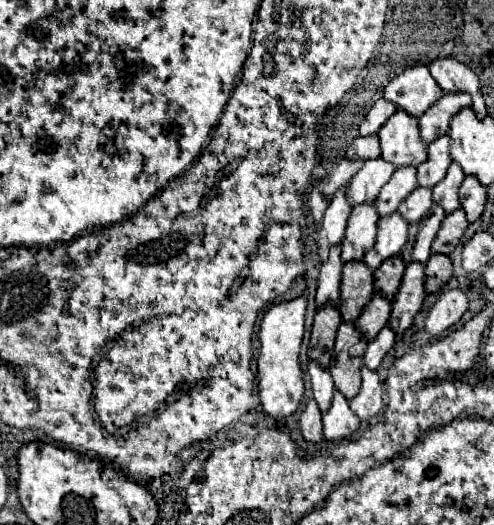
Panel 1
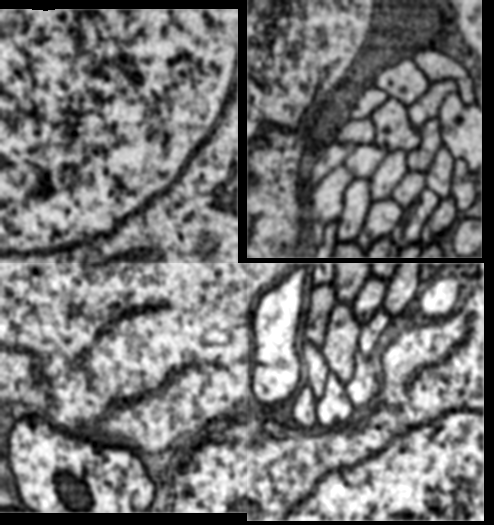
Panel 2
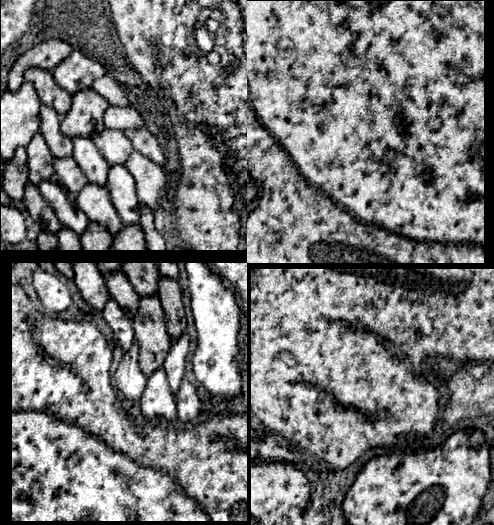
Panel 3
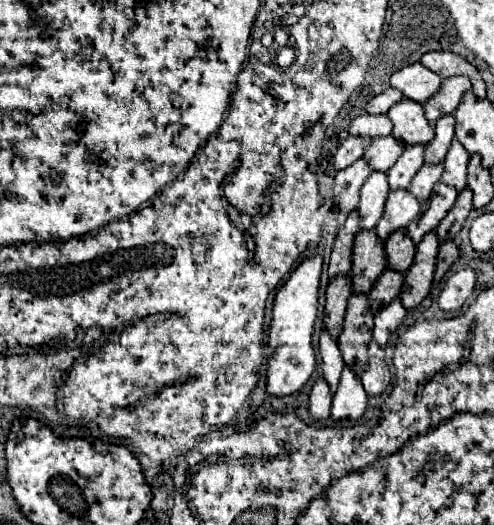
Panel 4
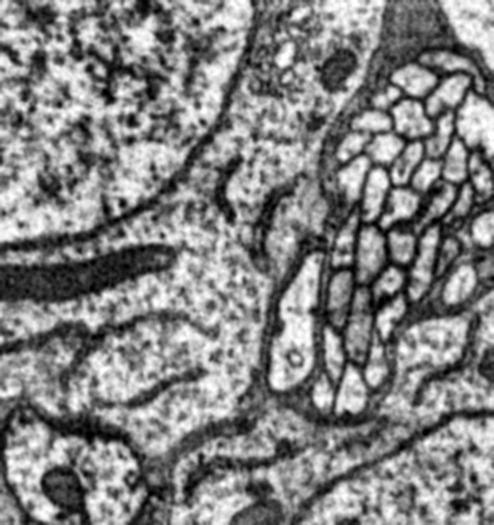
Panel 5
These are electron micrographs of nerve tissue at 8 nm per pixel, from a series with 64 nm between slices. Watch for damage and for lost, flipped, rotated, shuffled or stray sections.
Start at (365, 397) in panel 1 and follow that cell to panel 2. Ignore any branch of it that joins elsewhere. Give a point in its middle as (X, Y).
(364, 385)

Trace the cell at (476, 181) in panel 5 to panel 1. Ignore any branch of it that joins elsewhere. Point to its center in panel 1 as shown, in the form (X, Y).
(472, 195)

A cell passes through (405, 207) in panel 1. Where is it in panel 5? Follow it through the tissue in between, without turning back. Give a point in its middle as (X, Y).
(430, 171)

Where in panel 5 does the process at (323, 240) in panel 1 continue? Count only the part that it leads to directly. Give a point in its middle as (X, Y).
(352, 178)

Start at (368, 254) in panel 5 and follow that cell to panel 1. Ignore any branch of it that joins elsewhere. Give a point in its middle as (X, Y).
(358, 283)

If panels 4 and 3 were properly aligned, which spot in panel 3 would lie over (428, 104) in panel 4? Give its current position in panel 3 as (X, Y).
(66, 91)

